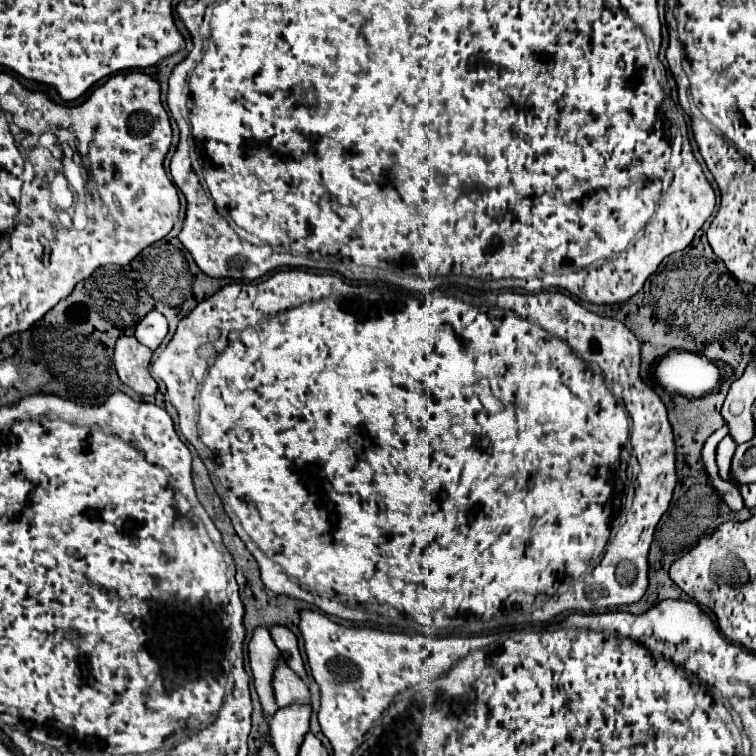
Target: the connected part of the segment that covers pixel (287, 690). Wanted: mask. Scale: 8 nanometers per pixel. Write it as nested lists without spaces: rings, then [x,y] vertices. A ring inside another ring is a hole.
[[[282,656],[280,660],[276,660],[276,672],[272,676],[272,690],[274,690],[274,698],[278,706],[288,706],[294,702],[310,700],[308,686],[304,684],[302,678],[296,676],[296,672],[292,672],[292,668],[288,668],[288,662]]]

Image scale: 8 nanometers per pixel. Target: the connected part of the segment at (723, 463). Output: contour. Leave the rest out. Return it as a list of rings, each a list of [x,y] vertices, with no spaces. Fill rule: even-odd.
[[[726,436],[716,448],[716,466],[718,466],[718,472],[724,480],[730,478],[730,460],[732,460],[734,450],[736,450],[736,444],[730,436]]]

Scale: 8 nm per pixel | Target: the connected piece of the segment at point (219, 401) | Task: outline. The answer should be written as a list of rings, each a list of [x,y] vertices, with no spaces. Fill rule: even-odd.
[[[296,268],[281,269],[276,274],[272,274],[268,280],[264,280],[264,282],[232,282],[232,284],[226,284],[216,294],[212,294],[206,300],[202,300],[178,324],[178,330],[176,330],[174,338],[168,342],[166,350],[158,356],[158,360],[152,364],[152,372],[166,384],[166,394],[168,394],[170,402],[174,404],[174,408],[180,414],[180,430],[186,436],[186,440],[190,444],[194,444],[198,452],[202,452],[204,448],[212,450],[210,456],[205,458],[203,463],[206,465],[223,506],[226,504],[232,506],[232,510],[236,512],[236,516],[242,522],[242,528],[250,534],[248,536],[242,528],[236,528],[236,534],[244,540],[246,548],[252,552],[252,556],[256,558],[256,562],[260,566],[262,582],[266,584],[266,588],[270,588],[276,594],[286,594],[286,596],[304,600],[308,604],[314,604],[316,608],[320,608],[326,614],[334,614],[338,618],[352,620],[352,622],[366,622],[366,620],[372,622],[372,612],[376,612],[376,614],[382,614],[382,616],[386,616],[390,620],[390,628],[398,628],[398,630],[412,630],[412,626],[418,624],[418,626],[424,626],[424,628],[432,628],[434,632],[436,630],[438,632],[440,630],[450,630],[452,632],[452,628],[466,626],[466,628],[462,628],[466,634],[480,634],[480,632],[488,632],[490,630],[490,624],[486,624],[488,620],[498,618],[502,614],[518,614],[518,616],[528,616],[530,614],[530,618],[534,616],[534,622],[546,622],[546,620],[550,620],[550,618],[554,618],[554,616],[558,616],[562,612],[604,612],[606,608],[614,608],[614,606],[620,606],[620,604],[634,604],[646,592],[646,586],[648,586],[648,558],[646,556],[648,556],[648,550],[650,550],[650,544],[652,544],[654,528],[656,528],[660,516],[668,510],[670,500],[672,500],[672,492],[674,492],[674,486],[676,486],[674,436],[672,436],[670,422],[666,418],[666,406],[660,402],[658,394],[640,380],[640,348],[638,348],[636,336],[620,320],[592,314],[592,312],[588,312],[586,308],[582,308],[578,302],[574,302],[570,296],[566,296],[562,292],[540,292],[540,294],[506,292],[506,294],[496,294],[496,306],[476,306],[476,304],[466,304],[460,298],[452,298],[452,296],[438,296],[436,298],[436,296],[430,296],[430,294],[408,294],[408,292],[398,290],[394,286],[370,286],[370,284],[352,286],[333,273],[316,274]],[[206,342],[212,342],[216,352],[218,352],[218,356],[216,356],[212,366],[208,366],[208,362],[198,356],[200,344],[206,344]],[[632,454],[638,460],[638,472],[632,470],[632,466],[630,466]],[[344,496],[348,496],[350,500],[342,506],[338,502],[338,498],[344,498]]]

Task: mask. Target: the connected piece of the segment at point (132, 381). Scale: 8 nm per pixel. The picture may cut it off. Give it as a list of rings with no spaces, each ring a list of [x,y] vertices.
[[[120,336],[114,350],[114,366],[120,380],[130,386],[136,394],[146,396],[158,390],[156,380],[150,376],[148,364],[152,350],[142,346],[134,336]]]

